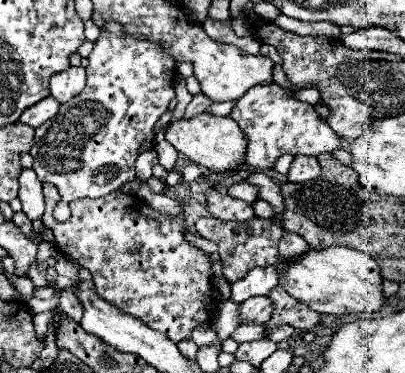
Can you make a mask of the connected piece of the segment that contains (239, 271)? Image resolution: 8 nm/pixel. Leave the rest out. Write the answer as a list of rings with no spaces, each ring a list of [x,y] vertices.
[[[200,217],[196,221],[196,231],[218,243],[218,253],[220,253],[220,261],[224,265],[224,277],[228,279],[228,283],[234,283],[238,279],[242,279],[250,269],[254,269],[256,265],[274,265],[278,261],[278,243],[282,239],[284,227],[278,219],[260,219],[254,217],[250,221],[244,223],[236,223],[236,221],[220,221],[216,217]]]

